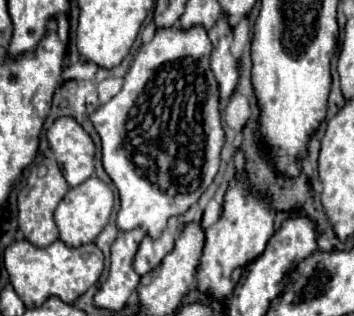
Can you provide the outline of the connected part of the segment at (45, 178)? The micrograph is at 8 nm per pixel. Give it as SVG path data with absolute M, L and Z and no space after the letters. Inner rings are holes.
M46 156L40 164L32 166L32 174L28 178L28 184L20 190L18 194L18 224L20 230L24 234L26 240L30 240L34 246L48 246L54 240L58 240L58 228L54 222L54 210L58 206L58 202L66 196L66 192L70 190L68 182L64 180L56 160L52 156Z

